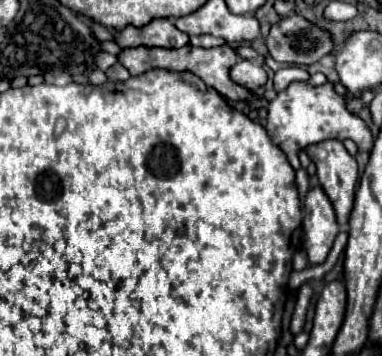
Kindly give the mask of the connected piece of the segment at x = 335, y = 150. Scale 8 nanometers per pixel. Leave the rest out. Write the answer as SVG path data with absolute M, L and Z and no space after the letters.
M322 141L302 151L316 165L320 187L336 209L338 223L348 223L358 183L356 159L344 149L340 141Z

